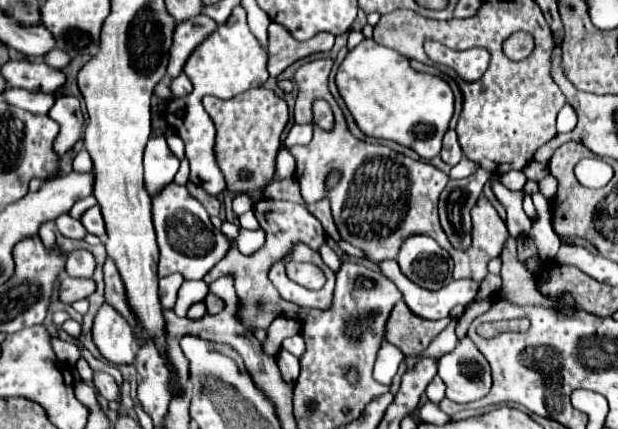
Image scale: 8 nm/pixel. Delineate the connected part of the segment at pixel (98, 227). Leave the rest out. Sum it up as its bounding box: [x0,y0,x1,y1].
[80,206,106,242]

